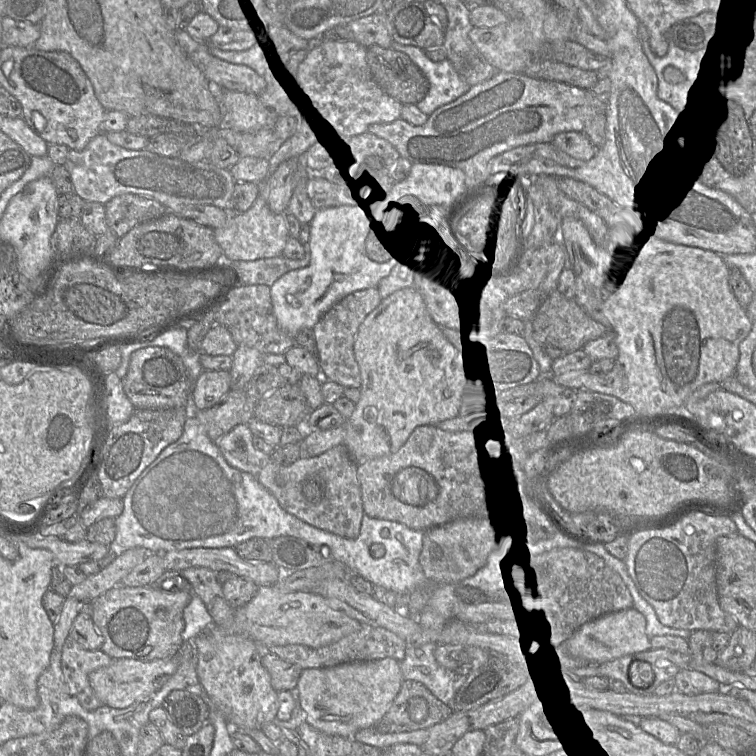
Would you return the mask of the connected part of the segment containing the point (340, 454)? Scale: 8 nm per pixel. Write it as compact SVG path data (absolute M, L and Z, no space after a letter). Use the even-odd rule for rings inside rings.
M247 424L235 426L216 443L228 464L238 470L251 474L278 501L280 507L302 521L343 538L355 539L359 536L364 515L361 488L357 477L357 464L345 445L335 446L319 456L299 458L288 466L274 462L270 455L253 446L253 434Z

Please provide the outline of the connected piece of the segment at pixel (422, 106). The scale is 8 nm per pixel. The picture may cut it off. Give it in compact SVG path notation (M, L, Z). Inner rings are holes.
M395 41L392 42L391 48L406 54L427 77L429 81L429 91L424 99L416 104L416 107L427 116L433 113L437 108L456 100L471 87L460 77L448 59L442 62L433 62L426 56L425 50L415 46L401 45Z

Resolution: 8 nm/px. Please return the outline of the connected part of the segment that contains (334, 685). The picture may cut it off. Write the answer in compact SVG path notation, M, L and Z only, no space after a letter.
M394 659L349 662L329 668L304 669L295 695L313 728L328 735L352 738L357 731L374 727L380 721L403 681L399 662Z

